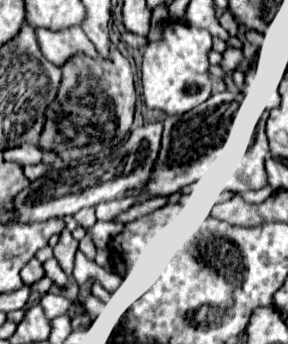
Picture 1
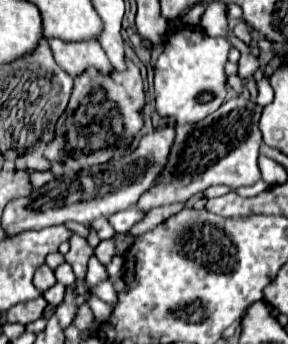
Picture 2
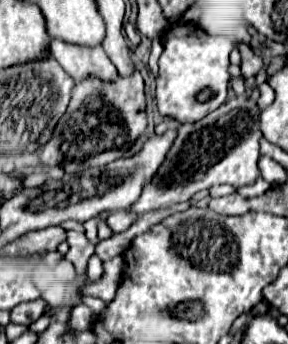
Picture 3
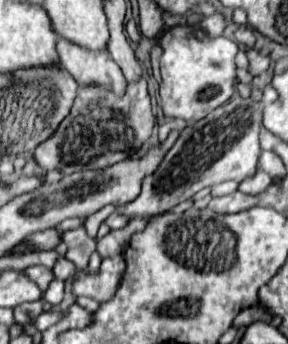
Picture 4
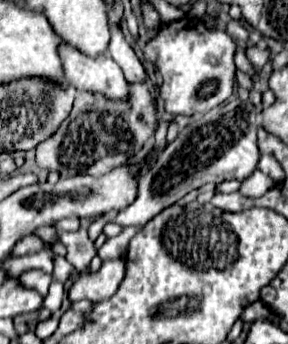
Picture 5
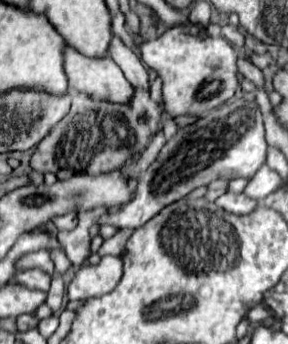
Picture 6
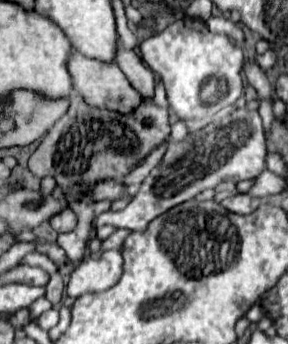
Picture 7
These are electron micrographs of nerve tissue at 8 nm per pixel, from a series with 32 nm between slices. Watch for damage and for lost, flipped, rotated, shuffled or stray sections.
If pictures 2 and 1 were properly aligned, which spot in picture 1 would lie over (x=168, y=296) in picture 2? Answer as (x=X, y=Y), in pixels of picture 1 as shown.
(x=177, y=301)

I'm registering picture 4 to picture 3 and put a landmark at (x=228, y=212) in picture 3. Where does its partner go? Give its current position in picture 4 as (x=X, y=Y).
(x=225, y=212)

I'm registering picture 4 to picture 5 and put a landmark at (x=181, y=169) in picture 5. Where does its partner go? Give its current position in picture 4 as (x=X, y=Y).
(x=182, y=173)

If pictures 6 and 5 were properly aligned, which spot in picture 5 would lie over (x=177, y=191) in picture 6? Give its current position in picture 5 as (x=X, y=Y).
(x=176, y=192)

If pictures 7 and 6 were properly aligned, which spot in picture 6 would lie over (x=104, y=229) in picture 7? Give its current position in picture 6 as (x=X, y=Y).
(x=104, y=231)

